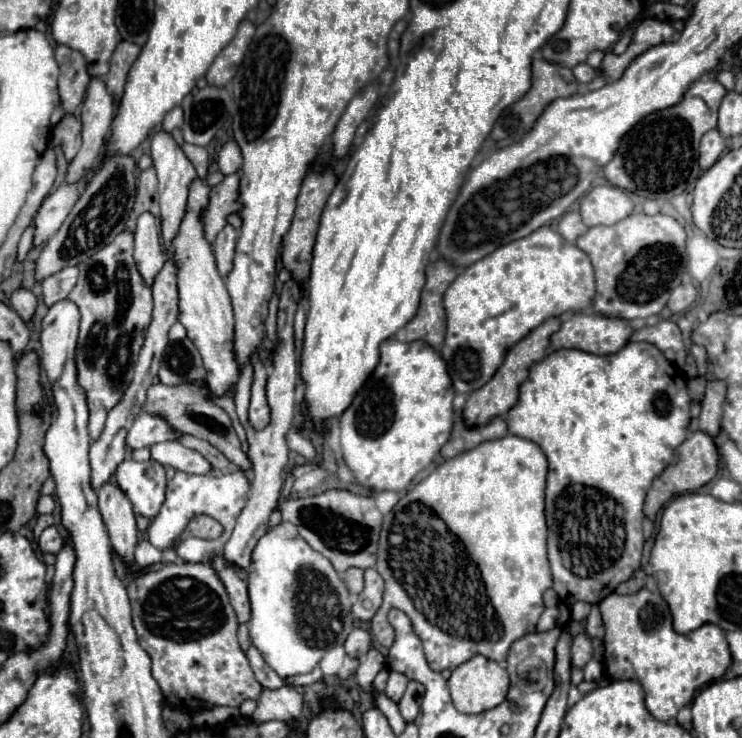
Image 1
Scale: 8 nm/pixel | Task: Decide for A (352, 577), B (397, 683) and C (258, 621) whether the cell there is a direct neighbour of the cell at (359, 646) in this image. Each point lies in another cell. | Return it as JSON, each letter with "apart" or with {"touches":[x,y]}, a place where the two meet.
{"A":"apart","B":"apart","C":{"touches":[349,633]}}

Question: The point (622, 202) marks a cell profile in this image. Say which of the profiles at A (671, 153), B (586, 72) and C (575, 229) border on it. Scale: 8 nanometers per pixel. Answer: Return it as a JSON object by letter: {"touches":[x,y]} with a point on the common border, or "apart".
{"A":{"touches":[619,187]},"B":"apart","C":{"touches":[581,219]}}

